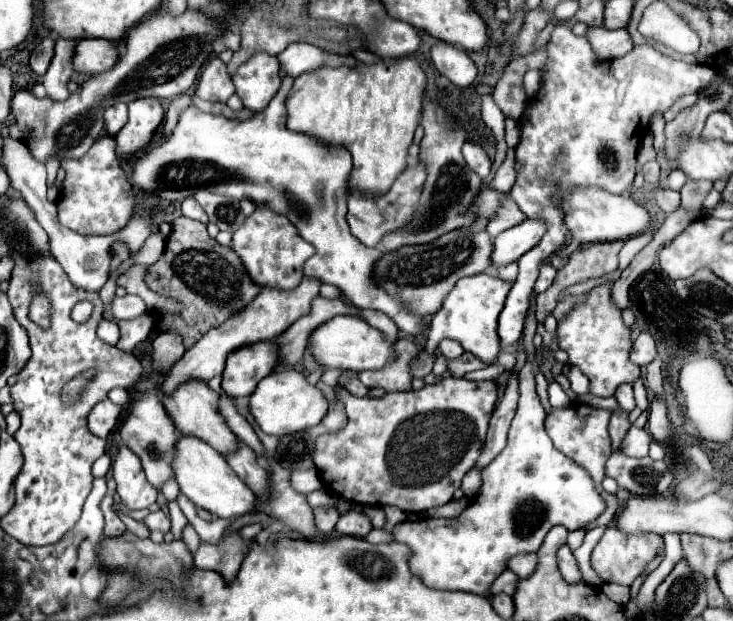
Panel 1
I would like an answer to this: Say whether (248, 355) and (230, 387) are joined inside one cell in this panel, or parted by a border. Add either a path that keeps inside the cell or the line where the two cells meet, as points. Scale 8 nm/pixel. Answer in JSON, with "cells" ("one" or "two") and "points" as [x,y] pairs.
{"cells":"one","points":[[234,386]]}

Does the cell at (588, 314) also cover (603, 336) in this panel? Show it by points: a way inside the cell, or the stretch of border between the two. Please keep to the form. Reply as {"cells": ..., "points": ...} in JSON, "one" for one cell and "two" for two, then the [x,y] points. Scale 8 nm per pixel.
{"cells":"one","points":[[592,331]]}

